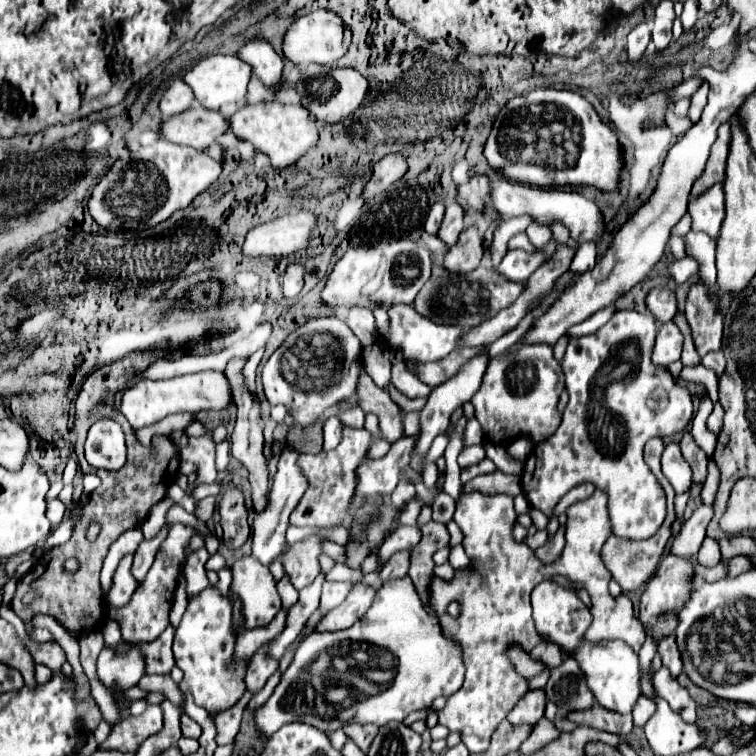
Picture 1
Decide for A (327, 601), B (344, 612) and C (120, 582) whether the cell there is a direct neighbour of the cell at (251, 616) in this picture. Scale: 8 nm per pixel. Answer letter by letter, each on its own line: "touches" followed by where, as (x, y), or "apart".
A: apart
B: apart
C: apart

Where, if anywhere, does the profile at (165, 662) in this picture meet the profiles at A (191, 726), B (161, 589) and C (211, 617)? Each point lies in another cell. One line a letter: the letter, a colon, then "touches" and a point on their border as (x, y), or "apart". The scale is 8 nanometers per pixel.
A: apart
B: touches (153, 639)
C: touches (172, 648)

